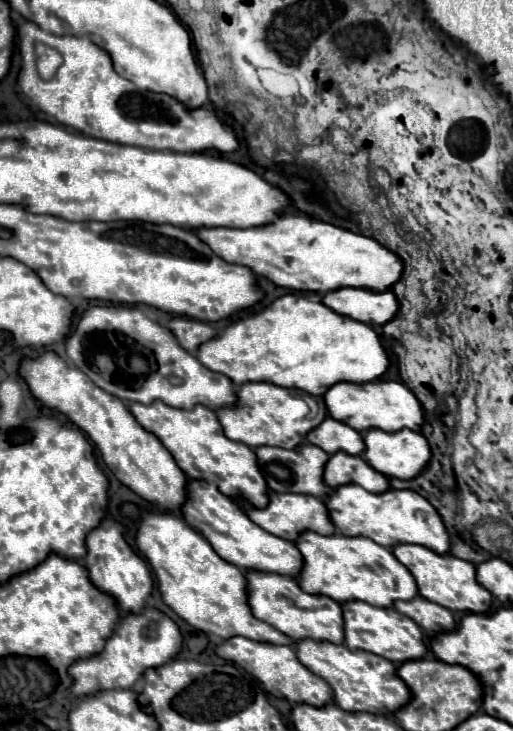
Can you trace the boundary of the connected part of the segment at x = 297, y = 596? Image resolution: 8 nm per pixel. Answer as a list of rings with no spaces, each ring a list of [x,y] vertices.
[[[246,570],[246,592],[248,592],[248,604],[252,608],[252,614],[280,630],[292,640],[316,640],[316,642],[334,642],[342,644],[342,610],[340,604],[334,602],[328,596],[316,596],[302,592],[300,586],[292,576],[284,574],[272,574],[272,572],[260,572],[260,570]]]

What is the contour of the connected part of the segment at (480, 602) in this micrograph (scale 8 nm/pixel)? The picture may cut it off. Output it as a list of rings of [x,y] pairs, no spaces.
[[[398,544],[392,548],[392,554],[412,572],[412,576],[416,578],[420,596],[424,596],[430,602],[436,602],[448,610],[460,610],[460,612],[486,612],[492,604],[492,594],[486,592],[486,588],[482,588],[476,582],[476,568],[472,562],[454,558],[454,556],[440,556],[436,552],[432,552],[430,548],[424,548],[420,544]]]

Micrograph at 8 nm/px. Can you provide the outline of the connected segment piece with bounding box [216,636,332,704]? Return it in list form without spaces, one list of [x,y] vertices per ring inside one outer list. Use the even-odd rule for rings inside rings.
[[[232,636],[216,646],[216,654],[224,660],[236,662],[242,666],[248,674],[252,674],[256,680],[262,682],[264,690],[288,700],[290,704],[328,704],[332,702],[332,688],[316,674],[312,674],[300,660],[296,658],[296,652],[292,646],[280,646],[270,642],[256,642],[242,636]]]

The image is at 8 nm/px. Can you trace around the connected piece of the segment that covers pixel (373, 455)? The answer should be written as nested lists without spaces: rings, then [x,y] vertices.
[[[370,428],[364,432],[364,458],[366,462],[384,476],[394,476],[400,480],[410,480],[422,472],[422,468],[430,460],[430,446],[428,440],[414,430],[398,430],[398,432],[384,432],[378,428]]]

